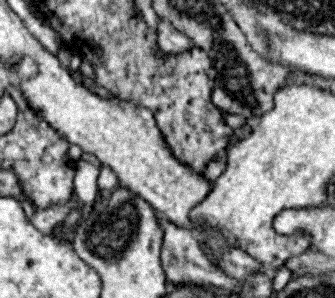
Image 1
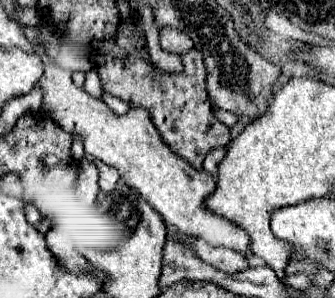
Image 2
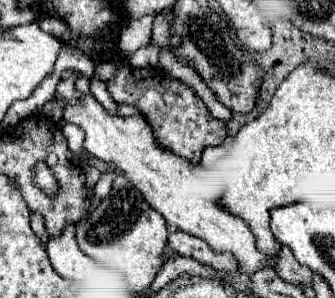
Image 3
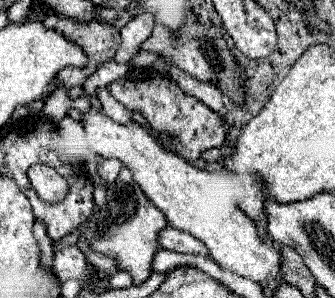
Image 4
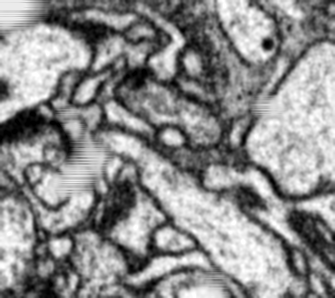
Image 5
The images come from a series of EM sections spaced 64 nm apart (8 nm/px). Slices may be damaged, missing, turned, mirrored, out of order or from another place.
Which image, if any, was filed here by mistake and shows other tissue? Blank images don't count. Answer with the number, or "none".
none

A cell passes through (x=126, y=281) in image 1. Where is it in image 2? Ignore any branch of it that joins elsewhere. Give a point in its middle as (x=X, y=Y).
(x=124, y=237)

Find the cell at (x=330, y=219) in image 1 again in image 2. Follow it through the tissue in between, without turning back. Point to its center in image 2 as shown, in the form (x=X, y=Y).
(x=319, y=230)

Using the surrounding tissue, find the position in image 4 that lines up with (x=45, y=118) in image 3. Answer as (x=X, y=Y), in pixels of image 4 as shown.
(x=45, y=118)

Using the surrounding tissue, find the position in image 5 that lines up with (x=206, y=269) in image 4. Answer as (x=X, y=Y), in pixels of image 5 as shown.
(x=206, y=269)

